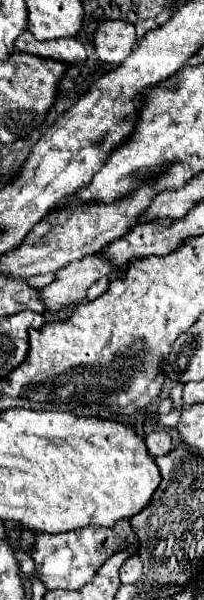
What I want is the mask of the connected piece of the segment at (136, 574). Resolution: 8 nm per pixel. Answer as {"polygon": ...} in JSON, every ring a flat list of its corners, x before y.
{"polygon":[[139,556,127,558,127,560,123,562,123,566,121,566,121,572,119,572,123,584,133,584,133,582,137,582,137,578,141,578,141,574,143,574,143,564,141,564]]}

